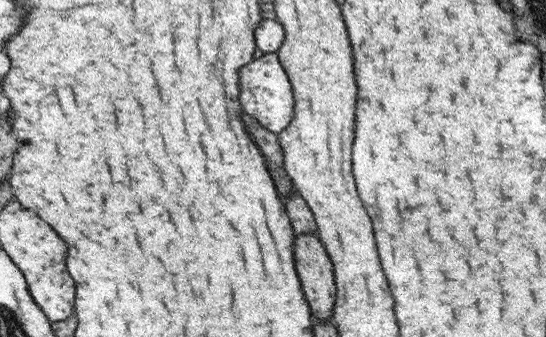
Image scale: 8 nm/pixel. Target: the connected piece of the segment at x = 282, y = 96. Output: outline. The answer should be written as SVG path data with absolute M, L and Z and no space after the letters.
M277 52L266 53L244 65L240 70L239 84L241 84L239 102L244 113L255 117L266 130L278 134L293 121L295 111L293 90Z

